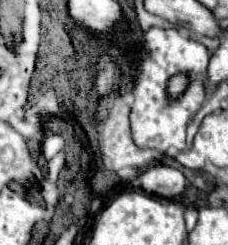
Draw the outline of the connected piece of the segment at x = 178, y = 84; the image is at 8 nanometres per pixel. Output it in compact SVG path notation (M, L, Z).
M182 74L170 78L170 84L168 84L168 92L170 92L170 96L180 96L180 94L184 92L186 84L188 84L188 80L186 80L186 76L182 76Z

